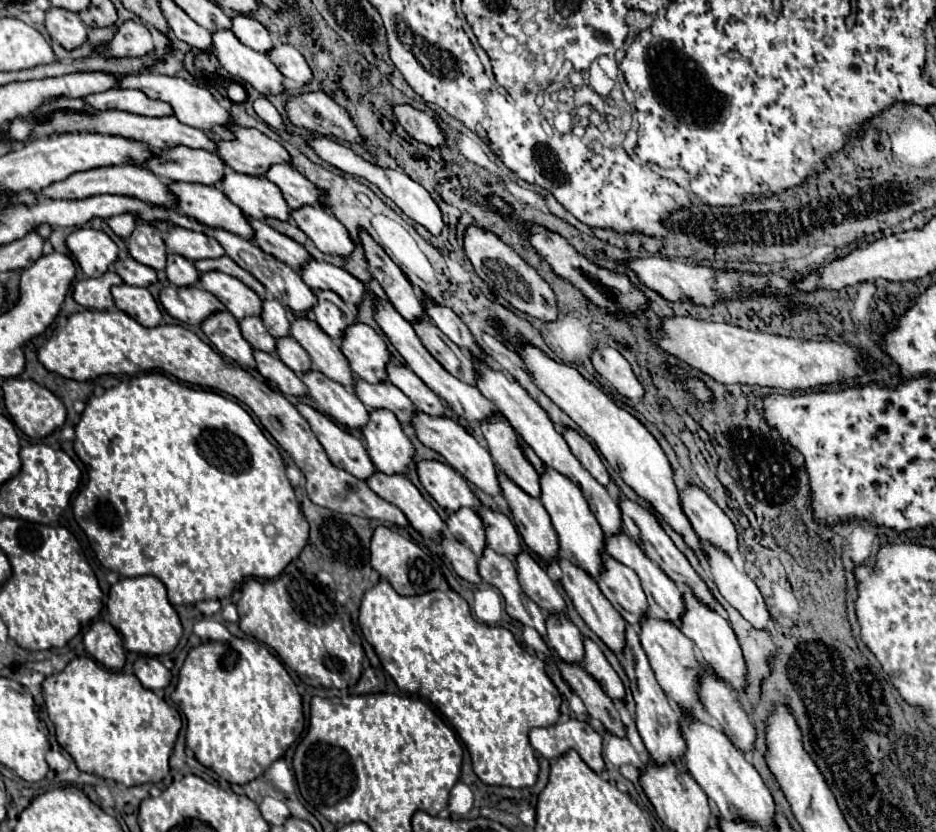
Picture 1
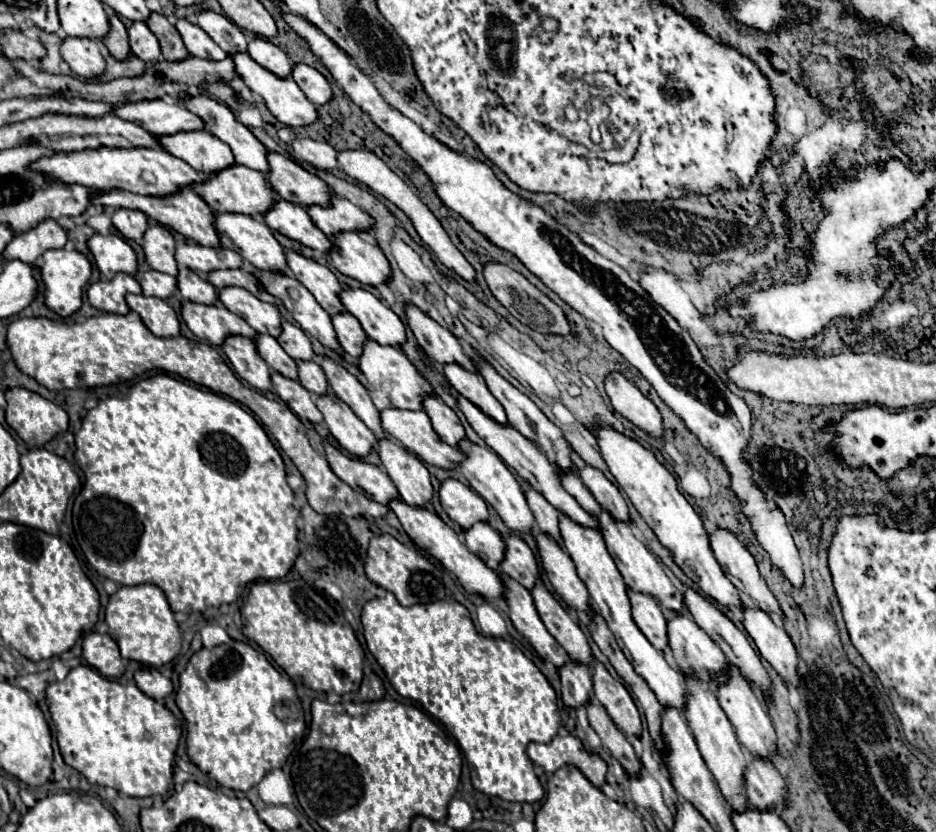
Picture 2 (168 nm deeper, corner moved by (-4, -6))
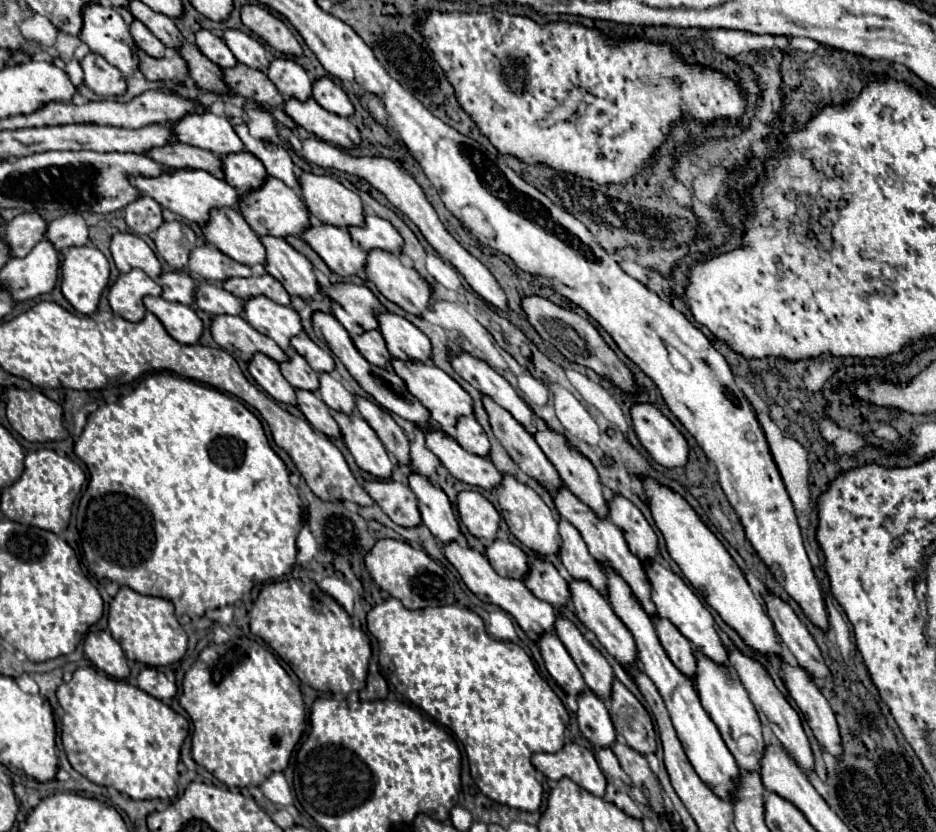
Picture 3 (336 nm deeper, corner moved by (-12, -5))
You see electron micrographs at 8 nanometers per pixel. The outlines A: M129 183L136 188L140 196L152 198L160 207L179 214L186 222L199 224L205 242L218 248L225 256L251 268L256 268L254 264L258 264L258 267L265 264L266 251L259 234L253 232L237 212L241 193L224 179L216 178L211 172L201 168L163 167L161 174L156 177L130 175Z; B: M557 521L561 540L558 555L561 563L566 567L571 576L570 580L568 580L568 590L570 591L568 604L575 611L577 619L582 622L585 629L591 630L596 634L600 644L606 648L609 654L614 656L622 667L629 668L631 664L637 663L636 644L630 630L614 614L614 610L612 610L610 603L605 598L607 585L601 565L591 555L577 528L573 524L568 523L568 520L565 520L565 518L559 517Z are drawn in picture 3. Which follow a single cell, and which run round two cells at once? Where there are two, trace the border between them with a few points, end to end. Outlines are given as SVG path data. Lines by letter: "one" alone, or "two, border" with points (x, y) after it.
A: two, border (236, 209), (231, 206), (214, 207), (209, 211), (207, 220), (200, 225)
B: two, border (571, 578), (587, 580), (604, 595)

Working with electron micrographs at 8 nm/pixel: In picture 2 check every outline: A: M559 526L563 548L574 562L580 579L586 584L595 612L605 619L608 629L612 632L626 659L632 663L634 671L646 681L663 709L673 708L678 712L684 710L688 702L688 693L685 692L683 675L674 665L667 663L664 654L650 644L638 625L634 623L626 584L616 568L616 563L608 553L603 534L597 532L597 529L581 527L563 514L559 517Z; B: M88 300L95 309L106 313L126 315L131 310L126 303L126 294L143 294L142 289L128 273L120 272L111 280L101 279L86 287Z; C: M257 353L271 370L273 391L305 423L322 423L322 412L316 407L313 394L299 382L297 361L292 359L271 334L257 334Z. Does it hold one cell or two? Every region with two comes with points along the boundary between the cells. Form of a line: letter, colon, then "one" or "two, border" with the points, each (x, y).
A: one
B: one
C: two, border (271, 372), (275, 371), (298, 381)

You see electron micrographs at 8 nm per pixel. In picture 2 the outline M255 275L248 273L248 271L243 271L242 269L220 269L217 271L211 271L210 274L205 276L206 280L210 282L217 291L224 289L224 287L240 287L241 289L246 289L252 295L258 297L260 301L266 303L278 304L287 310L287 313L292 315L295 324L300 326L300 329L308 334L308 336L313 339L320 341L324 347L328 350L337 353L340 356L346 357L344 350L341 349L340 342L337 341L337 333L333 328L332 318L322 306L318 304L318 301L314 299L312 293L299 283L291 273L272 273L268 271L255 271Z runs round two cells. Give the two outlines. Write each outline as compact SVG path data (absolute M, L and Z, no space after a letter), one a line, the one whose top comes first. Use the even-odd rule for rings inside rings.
M240 268L211 271L205 278L219 292L224 289L224 287L240 287L258 297L260 301L278 304L277 297L273 297L272 294L268 293L264 285L260 284L260 281L254 274L248 273L248 271L243 271Z
M255 271L255 276L260 281L261 285L264 285L266 291L272 294L273 297L277 297L278 303L280 303L281 307L287 310L287 313L292 315L294 318L295 324L300 326L300 329L308 334L308 336L313 339L317 339L320 341L324 347L328 350L337 353L340 356L346 357L344 350L341 349L340 342L337 341L337 333L333 328L332 318L322 306L318 304L318 301L314 299L312 293L299 283L295 277L291 275L291 273L282 274L282 273L272 273L268 271Z

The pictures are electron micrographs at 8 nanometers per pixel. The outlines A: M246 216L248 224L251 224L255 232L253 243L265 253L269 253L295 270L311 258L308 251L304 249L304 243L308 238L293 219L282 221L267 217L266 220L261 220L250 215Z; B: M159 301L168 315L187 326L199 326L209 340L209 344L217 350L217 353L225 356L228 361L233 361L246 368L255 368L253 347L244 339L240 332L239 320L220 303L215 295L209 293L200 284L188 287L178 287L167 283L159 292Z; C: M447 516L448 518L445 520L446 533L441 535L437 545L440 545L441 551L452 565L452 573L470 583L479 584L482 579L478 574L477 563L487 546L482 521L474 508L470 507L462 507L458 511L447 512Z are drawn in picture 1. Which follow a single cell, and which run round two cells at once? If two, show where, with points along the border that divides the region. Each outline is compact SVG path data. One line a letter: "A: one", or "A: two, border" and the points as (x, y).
A: two, border (265, 222), (284, 234), (303, 246)
B: two, border (224, 310), (212, 312), (198, 325)
C: two, border (446, 533), (463, 542), (478, 558)

